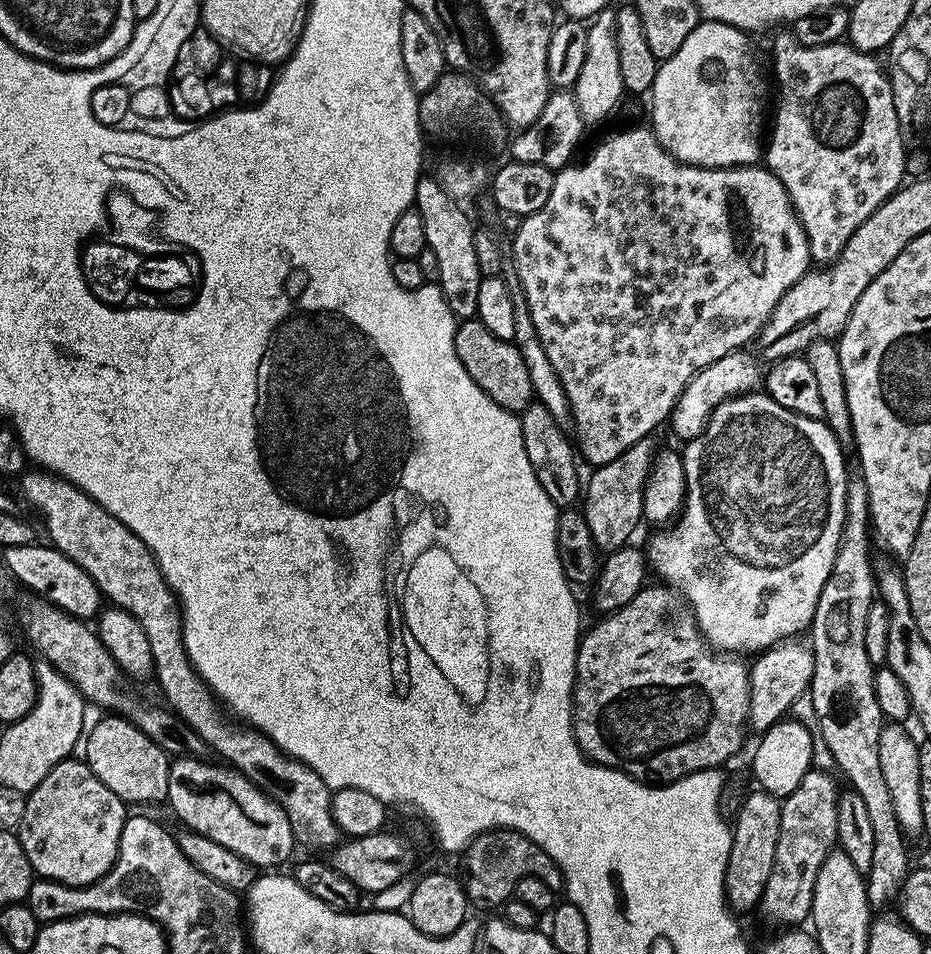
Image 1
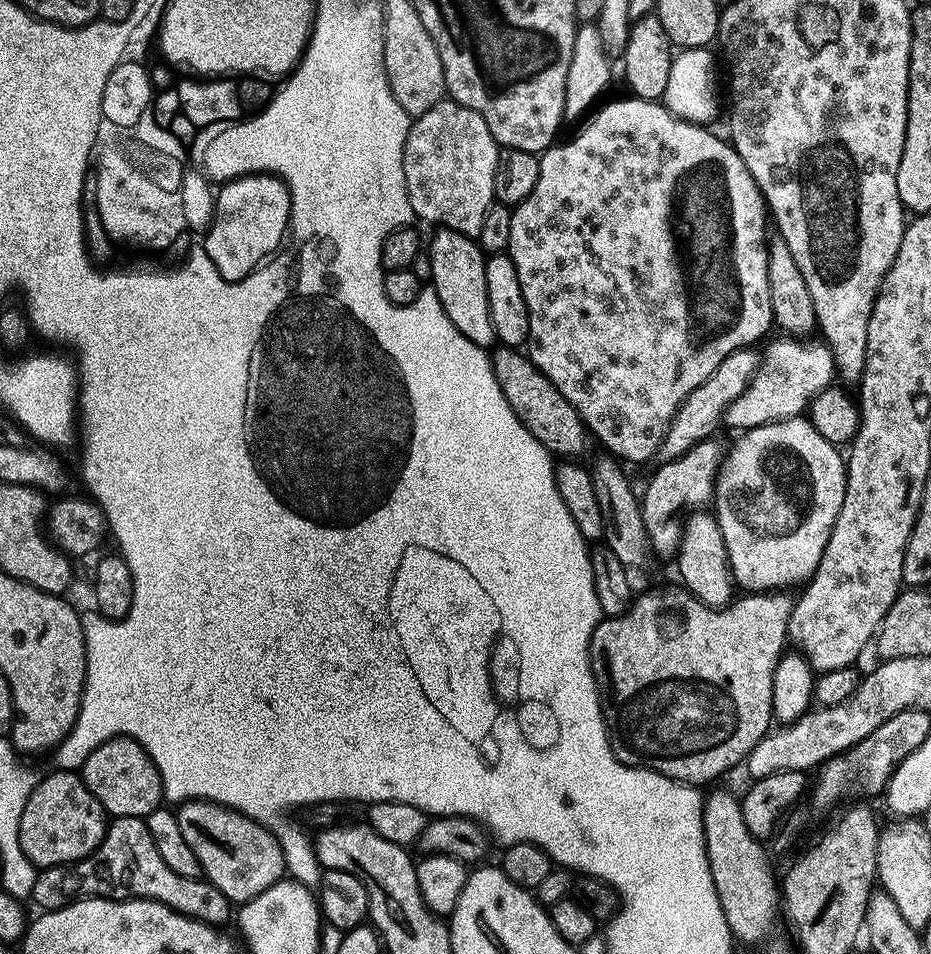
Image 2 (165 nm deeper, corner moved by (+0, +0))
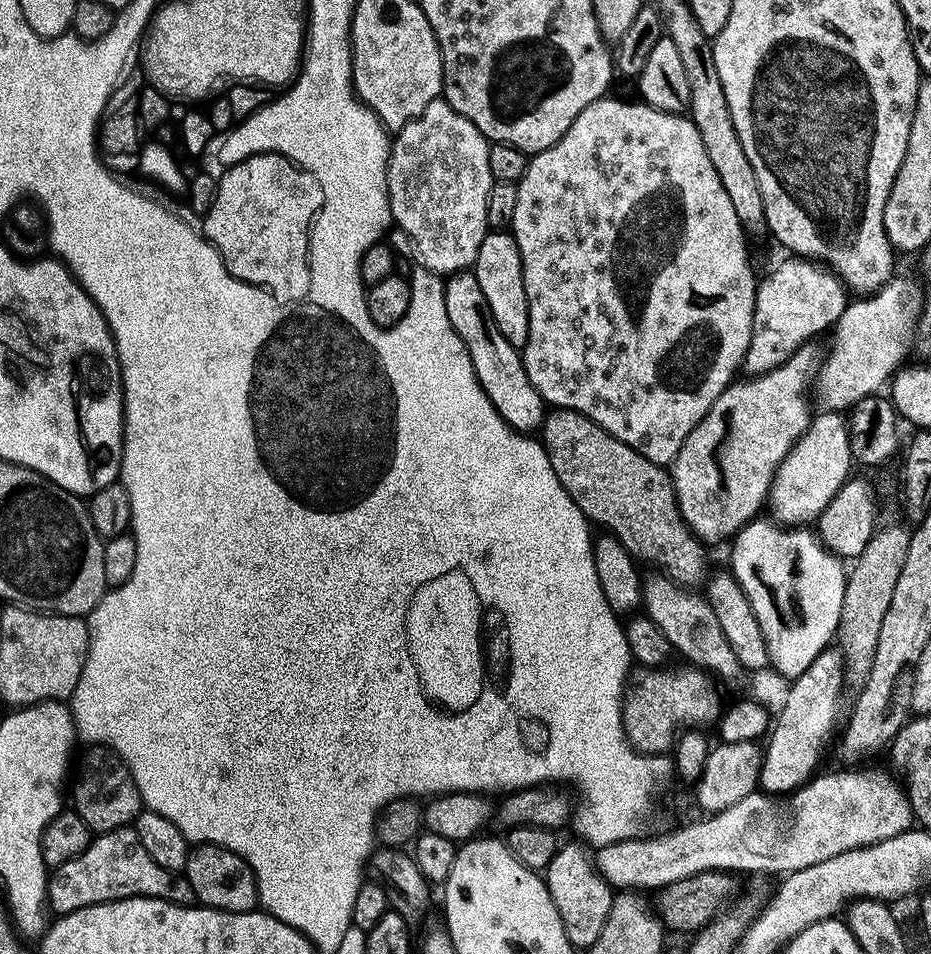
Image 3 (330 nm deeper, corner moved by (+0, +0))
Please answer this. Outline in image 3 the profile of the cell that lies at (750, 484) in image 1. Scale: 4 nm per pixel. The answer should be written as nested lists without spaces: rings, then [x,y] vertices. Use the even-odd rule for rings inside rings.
[[[827,410],[819,414],[821,416],[811,417],[808,429],[802,433],[796,445],[786,454],[783,462],[778,466],[776,477],[772,479],[772,488],[768,492],[766,504],[769,509],[772,507],[773,514],[771,515],[784,526],[811,525],[826,510],[827,504],[838,494],[839,488],[848,480],[852,472],[851,468],[854,468],[845,417],[841,413]]]

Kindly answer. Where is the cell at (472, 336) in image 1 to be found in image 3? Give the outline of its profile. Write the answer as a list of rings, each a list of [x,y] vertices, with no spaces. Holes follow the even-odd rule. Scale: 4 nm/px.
[[[552,408],[545,415],[544,423],[538,432],[546,454],[550,458],[550,466],[554,466],[554,474],[558,474],[558,482],[570,494],[570,498],[582,510],[582,514],[593,525],[601,524],[601,529],[617,536],[632,553],[637,561],[649,560],[657,564],[663,575],[678,584],[700,586],[709,577],[708,560],[704,557],[705,545],[697,540],[680,516],[680,508],[676,504],[676,491],[667,467],[650,462],[642,454],[638,454],[630,446],[615,440],[606,430],[602,430],[592,420],[586,419],[581,412],[572,412],[569,408]]]

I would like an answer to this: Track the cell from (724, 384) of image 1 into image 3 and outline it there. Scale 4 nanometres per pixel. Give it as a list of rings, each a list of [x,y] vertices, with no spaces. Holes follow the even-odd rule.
[[[893,278],[879,292],[867,297],[856,298],[836,319],[831,329],[832,353],[823,357],[822,363],[814,373],[814,392],[821,409],[843,413],[851,409],[862,398],[877,395],[880,388],[891,381],[894,373],[905,363],[904,355],[908,352],[908,343],[912,340],[912,324],[908,321],[908,284],[899,278]]]

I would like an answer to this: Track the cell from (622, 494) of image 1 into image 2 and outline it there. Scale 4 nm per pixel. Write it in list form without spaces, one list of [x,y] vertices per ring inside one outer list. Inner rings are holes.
[[[755,347],[737,348],[726,358],[722,358],[722,363],[718,365],[718,370],[702,382],[688,395],[680,404],[672,418],[672,423],[668,425],[668,432],[664,435],[664,440],[660,444],[658,456],[661,461],[677,460],[686,450],[690,450],[698,442],[715,437],[716,427],[721,427],[724,411],[734,403],[746,390],[746,386],[754,378],[756,367],[760,365],[761,353],[755,352]]]

